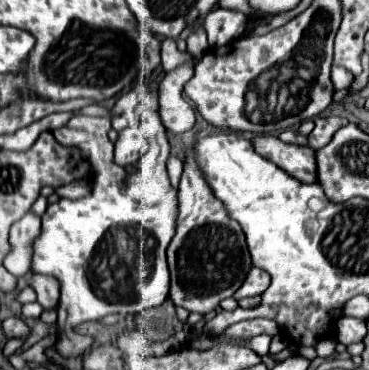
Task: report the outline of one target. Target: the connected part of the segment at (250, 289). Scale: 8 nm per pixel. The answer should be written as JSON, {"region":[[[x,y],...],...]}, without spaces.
{"region":[[[252,268],[246,282],[240,286],[240,290],[234,294],[236,300],[242,298],[250,298],[250,296],[262,296],[262,292],[270,286],[270,276],[268,272],[260,270],[260,268]]]}

